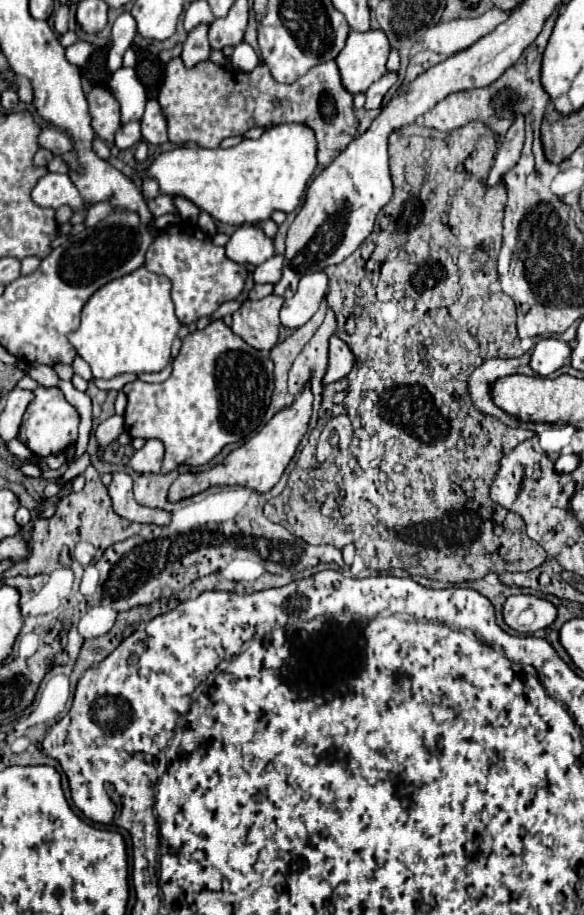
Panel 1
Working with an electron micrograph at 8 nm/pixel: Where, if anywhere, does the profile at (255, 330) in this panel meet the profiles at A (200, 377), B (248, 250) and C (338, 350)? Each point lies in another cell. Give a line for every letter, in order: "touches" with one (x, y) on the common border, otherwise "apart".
A: touches (246, 342)
B: apart
C: apart

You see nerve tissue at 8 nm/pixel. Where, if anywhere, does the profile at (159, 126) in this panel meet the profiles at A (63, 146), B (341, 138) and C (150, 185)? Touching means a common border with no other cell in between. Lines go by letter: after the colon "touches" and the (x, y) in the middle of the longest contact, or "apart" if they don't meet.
A: apart
B: touches (164, 117)
C: apart

